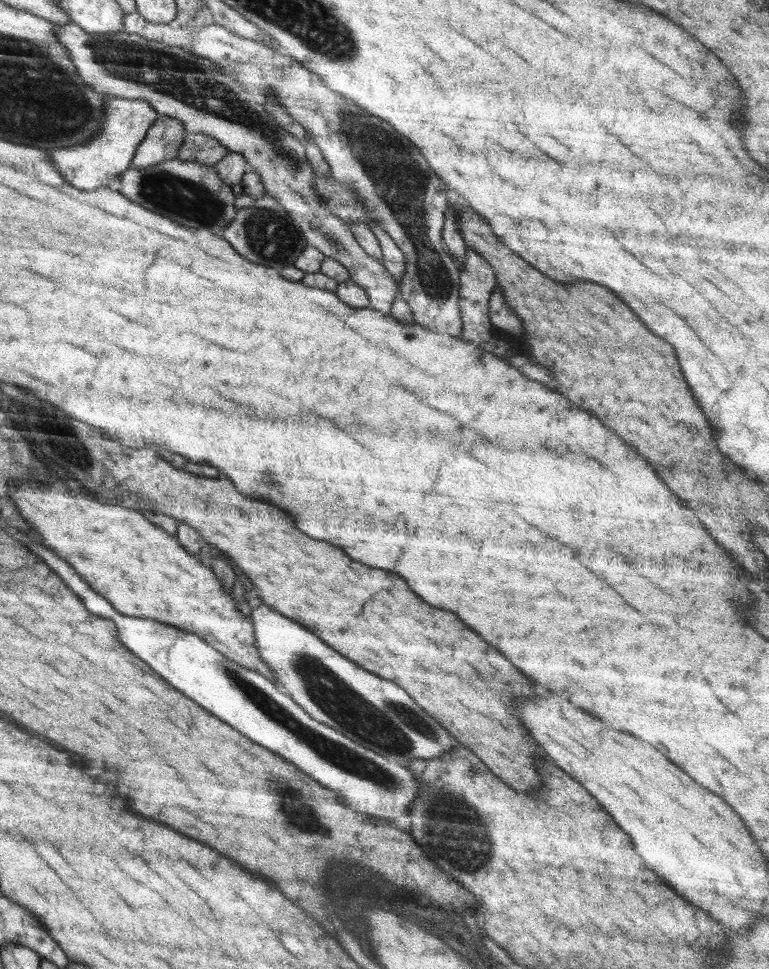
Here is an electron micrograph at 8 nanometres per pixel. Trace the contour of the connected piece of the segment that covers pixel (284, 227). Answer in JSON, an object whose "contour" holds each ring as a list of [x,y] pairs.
{"contour":[[[267,195],[258,199],[252,206],[237,210],[232,224],[224,230],[222,238],[228,240],[234,246],[234,250],[238,248],[238,254],[242,258],[254,264],[264,264],[274,270],[292,266],[307,246],[306,238],[297,222],[282,209],[276,198]]]}

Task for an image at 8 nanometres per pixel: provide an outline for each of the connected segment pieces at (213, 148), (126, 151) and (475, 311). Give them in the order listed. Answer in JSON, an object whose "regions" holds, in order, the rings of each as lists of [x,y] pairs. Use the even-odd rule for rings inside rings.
{"regions":[[[[186,132],[182,146],[178,150],[177,159],[215,166],[229,154],[229,151],[229,148],[208,134]]],[[[111,97],[104,104],[104,115],[101,130],[88,143],[68,146],[72,150],[54,150],[56,162],[60,162],[60,170],[80,186],[80,190],[94,190],[98,186],[106,186],[120,177],[131,166],[136,148],[145,139],[154,121],[161,116],[146,100]],[[108,104],[108,106],[106,106]]],[[[472,248],[466,250],[466,261],[464,268],[460,270],[459,281],[461,284],[459,290],[459,305],[461,310],[461,320],[463,322],[462,336],[464,340],[472,341],[478,345],[484,344],[492,339],[495,332],[494,326],[489,317],[489,300],[496,287],[497,280],[494,270],[490,264],[476,254]]]]}

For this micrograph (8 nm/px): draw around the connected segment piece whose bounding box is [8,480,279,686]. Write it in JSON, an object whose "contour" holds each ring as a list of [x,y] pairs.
{"contour":[[[34,480],[12,482],[8,496],[44,546],[56,550],[70,566],[76,566],[80,578],[88,586],[96,586],[96,591],[110,600],[116,611],[180,626],[183,631],[192,630],[200,638],[208,638],[207,643],[225,657],[260,672],[279,686],[260,658],[250,620],[240,616],[232,596],[220,590],[214,572],[186,554],[174,536],[148,522],[146,516],[128,510],[126,504],[106,506],[88,500],[84,494],[70,492],[64,482],[46,486]]]}

